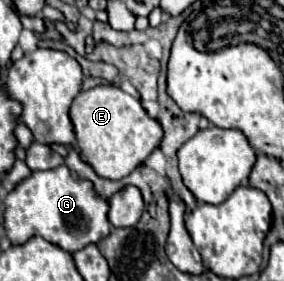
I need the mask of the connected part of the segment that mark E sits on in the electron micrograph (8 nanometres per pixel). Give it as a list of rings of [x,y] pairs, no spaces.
[[[114,84],[82,90],[72,100],[70,118],[76,132],[78,152],[100,178],[110,180],[120,180],[128,176],[136,166],[140,166],[148,158],[148,154],[154,148],[158,148],[164,136],[162,126],[146,114],[140,100],[126,94]]]

